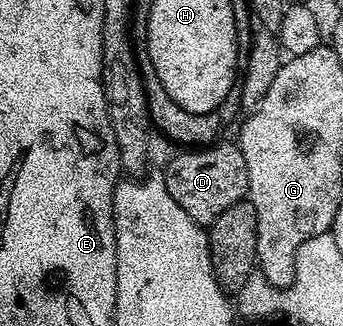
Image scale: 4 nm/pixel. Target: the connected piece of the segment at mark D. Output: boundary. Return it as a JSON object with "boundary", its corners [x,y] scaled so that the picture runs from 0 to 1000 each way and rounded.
{"boundary":[[[615,442],[601,454],[557,454],[545,472],[522,472],[487,521],[472,525],[481,564],[493,577],[493,601],[528,626],[539,663],[595,699],[656,650],[656,638],[679,638],[679,626],[711,617],[720,607],[720,567],[726,564],[726,528],[714,515],[714,479],[703,479],[694,445],[638,448]]]}

